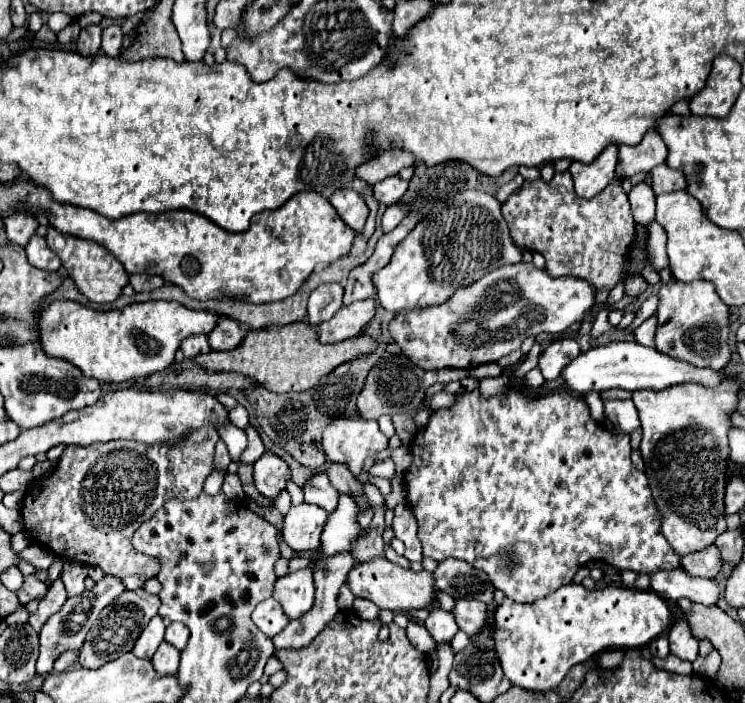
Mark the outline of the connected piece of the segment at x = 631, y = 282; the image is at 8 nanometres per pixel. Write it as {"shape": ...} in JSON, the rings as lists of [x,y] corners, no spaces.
{"shape":[[[629,275],[625,279],[625,293],[631,297],[639,297],[643,291],[647,289],[647,281],[643,279],[643,275]]]}

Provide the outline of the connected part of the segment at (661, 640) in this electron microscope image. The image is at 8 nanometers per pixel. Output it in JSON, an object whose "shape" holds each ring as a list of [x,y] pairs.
{"shape":[[[663,633],[661,637],[657,637],[657,639],[649,645],[649,649],[653,651],[653,655],[655,655],[655,657],[665,659],[665,657],[669,655],[669,641],[667,641],[667,635]]]}

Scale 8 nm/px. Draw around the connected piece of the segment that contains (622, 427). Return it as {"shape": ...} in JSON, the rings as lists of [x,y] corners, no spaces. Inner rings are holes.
{"shape":[[[605,401],[605,417],[615,425],[615,431],[631,433],[639,429],[639,417],[633,401]]]}

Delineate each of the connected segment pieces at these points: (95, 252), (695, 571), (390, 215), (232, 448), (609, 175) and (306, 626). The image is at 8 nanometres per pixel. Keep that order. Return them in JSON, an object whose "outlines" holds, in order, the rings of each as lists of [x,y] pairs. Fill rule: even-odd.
{"outlines":[[[[49,225],[49,229],[47,229],[47,245],[49,245],[51,251],[57,253],[57,257],[61,259],[63,269],[73,279],[75,287],[89,301],[95,301],[95,303],[111,303],[111,301],[115,301],[121,295],[121,289],[129,283],[129,275],[123,269],[123,265],[119,265],[119,261],[115,261],[115,257],[111,257],[111,253],[107,253],[95,241],[87,241],[87,239],[79,239],[79,237],[73,237],[73,235],[55,231]]],[[[709,545],[707,549],[699,551],[699,553],[691,553],[687,557],[681,557],[681,567],[695,577],[709,577],[713,579],[719,573],[721,567],[721,559],[719,559],[719,551],[715,545]]],[[[391,205],[385,209],[383,217],[381,217],[381,225],[383,225],[383,233],[389,233],[393,231],[403,219],[403,209],[399,205]]],[[[227,425],[227,427],[221,429],[219,435],[221,435],[221,439],[227,445],[227,451],[231,455],[231,461],[239,461],[241,459],[241,453],[247,447],[247,435],[245,435],[245,431],[237,429],[235,425]]],[[[609,145],[593,163],[583,165],[579,161],[571,163],[569,173],[575,183],[575,191],[579,197],[595,197],[603,187],[615,177],[617,167],[617,145]]],[[[339,553],[337,557],[331,557],[331,559],[323,561],[323,563],[317,567],[317,571],[315,571],[315,579],[317,579],[315,603],[313,603],[313,607],[311,607],[305,615],[301,615],[299,619],[291,619],[291,621],[287,623],[287,627],[273,637],[273,643],[275,643],[277,649],[287,649],[287,647],[303,649],[303,647],[307,647],[307,645],[319,635],[319,631],[321,631],[321,629],[337,615],[337,611],[339,611],[339,605],[337,605],[339,587],[341,587],[343,581],[347,579],[347,573],[351,571],[353,565],[355,565],[355,559],[351,557],[351,553]]]]}

